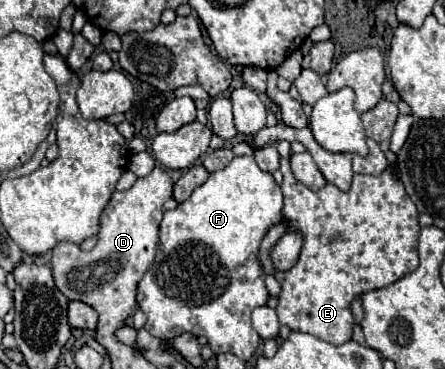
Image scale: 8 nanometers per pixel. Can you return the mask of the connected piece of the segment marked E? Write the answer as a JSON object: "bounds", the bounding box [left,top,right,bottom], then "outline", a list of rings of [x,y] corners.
{"bounds":[259,157,421,345],"outline":[[[281,157],[281,173],[283,173],[281,191],[283,191],[283,199],[285,199],[283,215],[291,227],[295,227],[303,233],[303,249],[299,255],[299,263],[293,269],[279,273],[271,265],[269,249],[283,235],[285,227],[274,225],[261,241],[259,261],[263,265],[263,271],[273,275],[281,285],[279,305],[277,305],[279,321],[283,325],[287,325],[291,331],[311,333],[317,339],[323,339],[323,341],[333,343],[333,345],[341,345],[341,343],[349,341],[351,333],[353,333],[353,315],[351,315],[349,303],[359,293],[391,285],[397,279],[401,279],[403,275],[407,275],[419,267],[417,237],[419,237],[421,227],[417,223],[417,207],[409,199],[409,195],[403,191],[403,183],[397,181],[389,169],[377,177],[355,175],[349,191],[341,191],[331,183],[327,183],[323,189],[317,189],[317,191],[305,187],[303,183],[299,183],[293,177],[287,157]]]}

